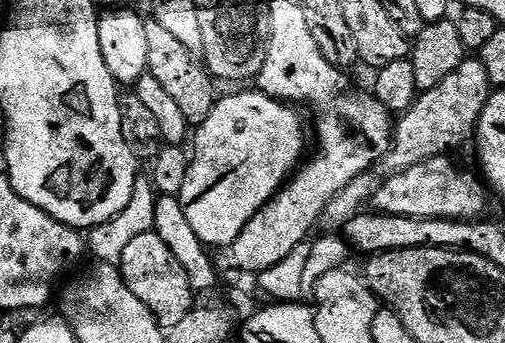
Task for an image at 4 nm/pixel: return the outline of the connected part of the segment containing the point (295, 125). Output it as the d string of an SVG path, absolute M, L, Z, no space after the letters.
M251 88L243 94L219 97L212 112L208 112L208 120L204 120L196 128L192 138L194 154L192 150L188 180L184 180L184 188L176 197L182 201L184 216L188 216L192 232L200 236L200 240L207 248L233 247L248 220L257 211L262 210L299 167L306 134L302 118L294 110L297 109L293 105L278 102L275 98L263 94L261 90Z

